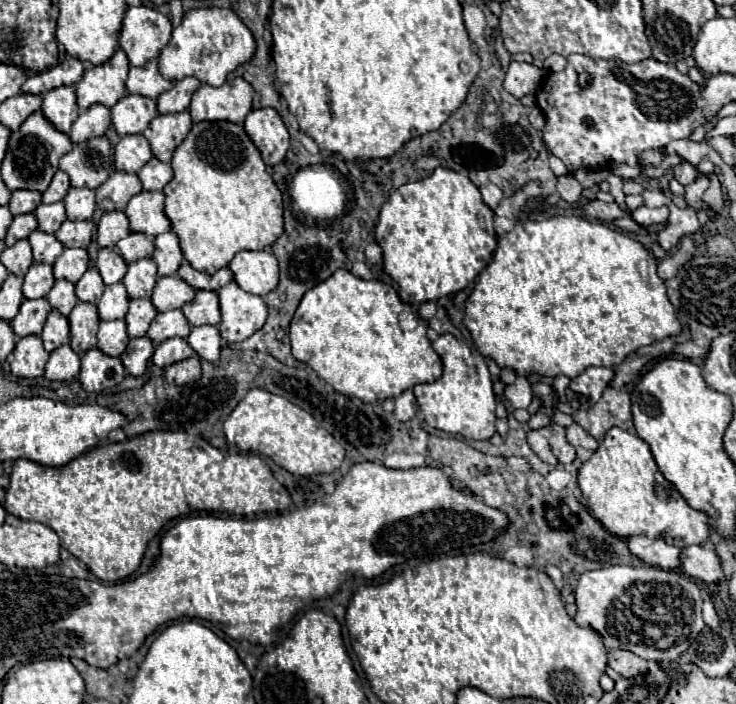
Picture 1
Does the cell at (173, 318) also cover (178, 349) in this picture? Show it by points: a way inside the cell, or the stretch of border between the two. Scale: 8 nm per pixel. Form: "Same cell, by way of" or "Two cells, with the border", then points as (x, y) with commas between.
Two cells, with the border (155, 345), (158, 345), (160, 342), (163, 342), (164, 340), (168, 340), (168, 338), (175, 338), (176, 336), (186, 339)

